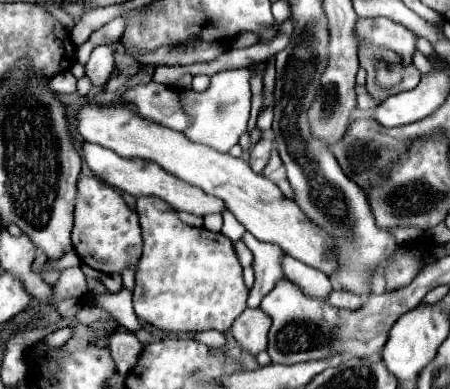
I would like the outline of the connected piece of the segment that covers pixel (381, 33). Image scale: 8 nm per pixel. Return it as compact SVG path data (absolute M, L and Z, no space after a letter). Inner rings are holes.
M359 18L357 22L357 36L361 38L369 38L373 46L385 46L393 52L399 52L403 56L403 62L411 62L411 54L415 52L415 36L411 30L407 30L403 24L397 24L389 18Z

